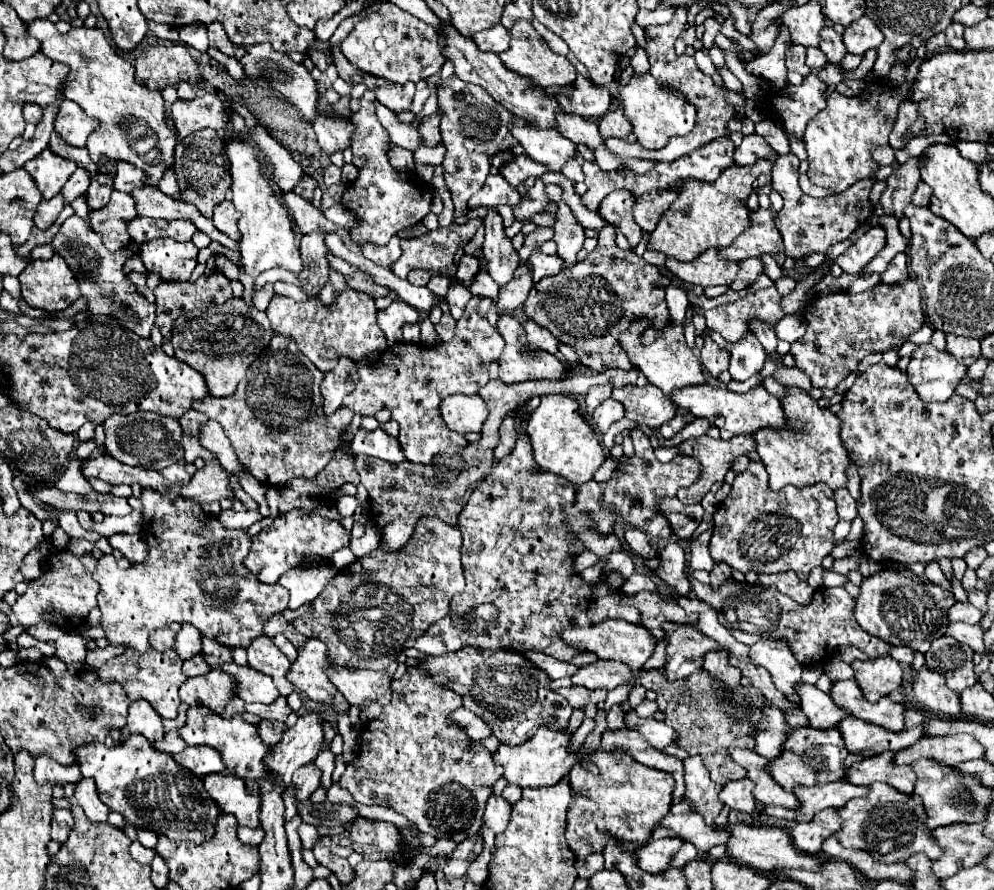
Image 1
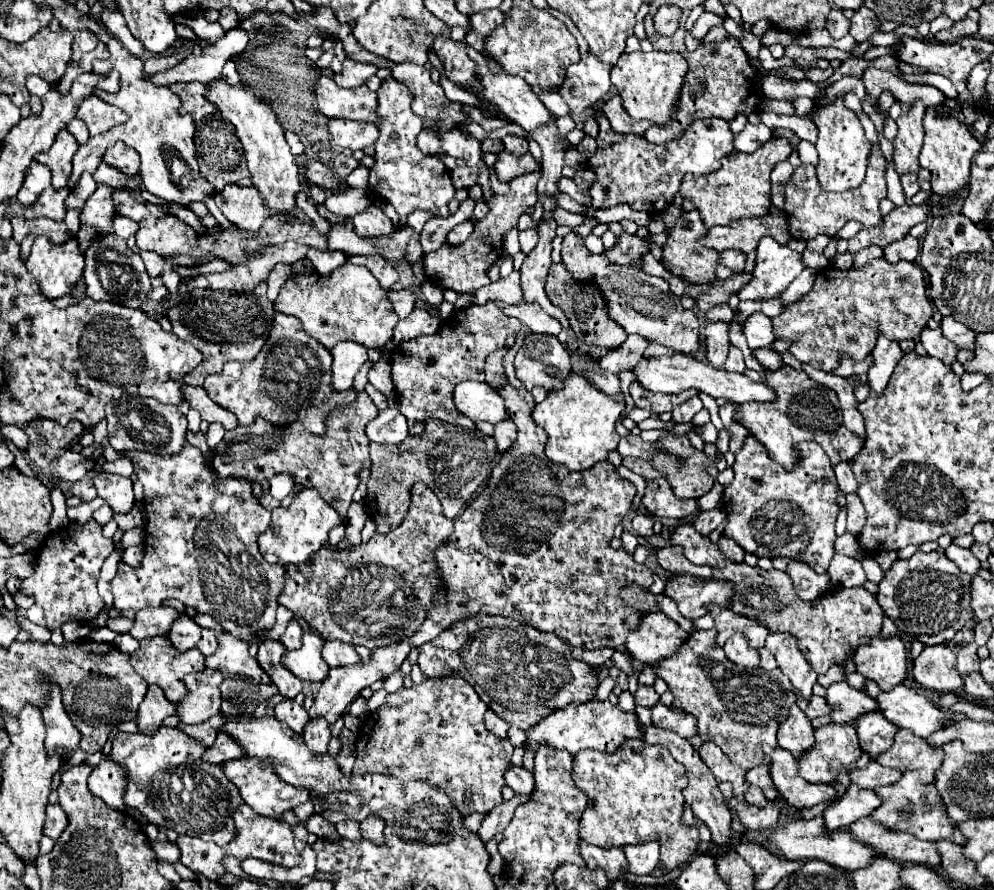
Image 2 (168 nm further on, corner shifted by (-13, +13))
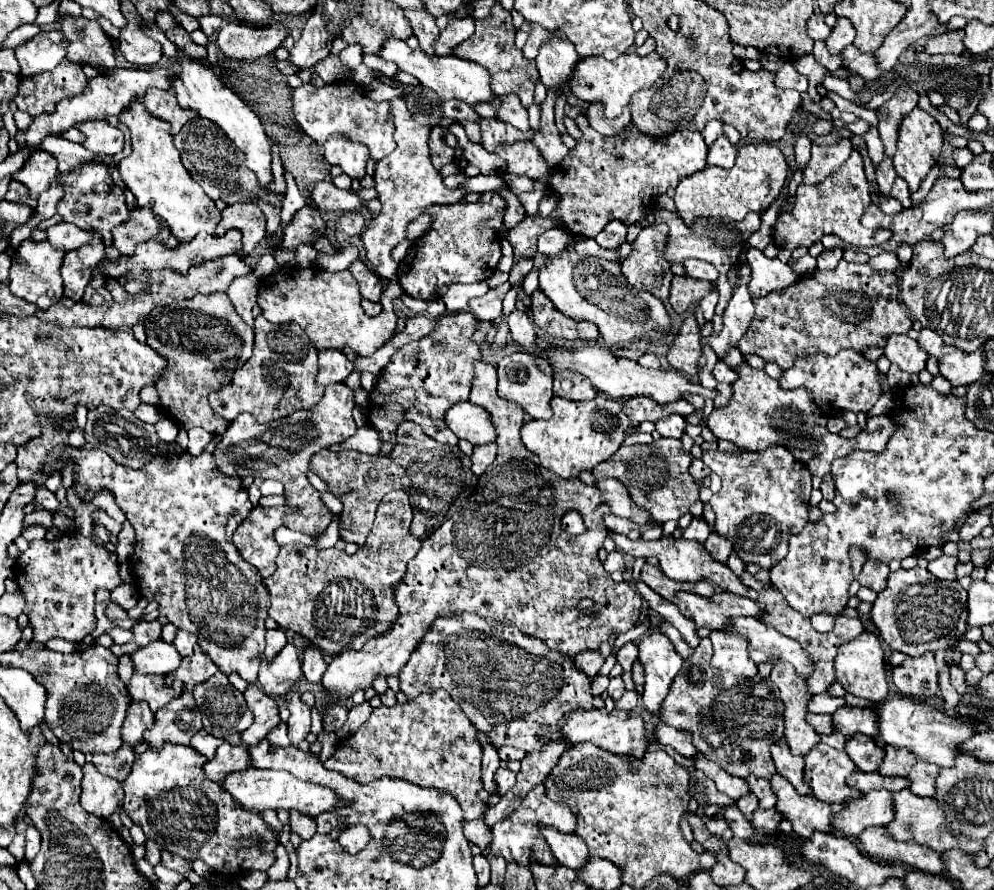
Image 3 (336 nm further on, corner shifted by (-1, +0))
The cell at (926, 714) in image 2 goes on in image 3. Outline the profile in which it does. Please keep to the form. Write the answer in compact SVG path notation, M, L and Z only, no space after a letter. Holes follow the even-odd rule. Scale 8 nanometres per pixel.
M903 697L879 705L879 731L885 745L909 747L923 761L931 761L939 767L951 767L955 765L955 757L963 755L961 745L977 733L977 725L971 727L961 717L949 717L945 711L925 703L913 703L911 699Z

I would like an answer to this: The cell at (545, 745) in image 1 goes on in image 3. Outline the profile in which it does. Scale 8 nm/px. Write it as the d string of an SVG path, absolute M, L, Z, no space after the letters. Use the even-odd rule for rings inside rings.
M577 709L563 719L563 731L561 733L569 739L571 745L589 739L593 745L597 745L601 749L607 749L607 751L617 753L617 755L629 755L635 759L643 759L647 753L647 747L649 747L649 741L645 737L643 717L635 711L625 713L619 709L613 709L611 713L607 713L605 709L589 709L589 711Z

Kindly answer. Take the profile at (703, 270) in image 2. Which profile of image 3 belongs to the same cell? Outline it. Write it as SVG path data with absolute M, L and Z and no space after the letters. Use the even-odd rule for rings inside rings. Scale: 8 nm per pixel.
M653 223L641 229L637 239L633 241L633 251L627 255L621 263L621 273L627 279L627 283L635 289L645 289L651 295L659 297L661 301L667 301L669 287L671 287L671 263L663 259L663 245L667 243L667 227L663 223Z

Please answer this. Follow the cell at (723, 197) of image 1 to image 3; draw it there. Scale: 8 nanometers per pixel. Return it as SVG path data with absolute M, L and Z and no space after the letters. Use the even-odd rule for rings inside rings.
M751 143L737 151L737 159L733 169L721 167L705 167L703 171L685 177L677 185L675 193L675 207L677 213L687 225L695 217L729 217L733 221L743 221L749 211L761 213L765 211L779 195L781 187L787 179L787 161L779 147L767 143Z

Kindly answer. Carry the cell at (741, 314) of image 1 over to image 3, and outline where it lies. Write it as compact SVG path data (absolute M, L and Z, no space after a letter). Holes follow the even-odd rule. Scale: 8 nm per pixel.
M675 275L671 279L669 303L675 309L675 313L685 313L691 305L701 301L711 289L713 285L707 281L695 281L687 275Z

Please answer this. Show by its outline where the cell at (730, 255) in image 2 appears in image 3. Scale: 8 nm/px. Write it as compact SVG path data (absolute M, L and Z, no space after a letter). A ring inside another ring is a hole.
M685 259L683 267L685 267L685 273L693 279L703 279L703 281L713 283L719 277L719 273L713 269L711 263L705 263L705 261L699 261L699 259Z

